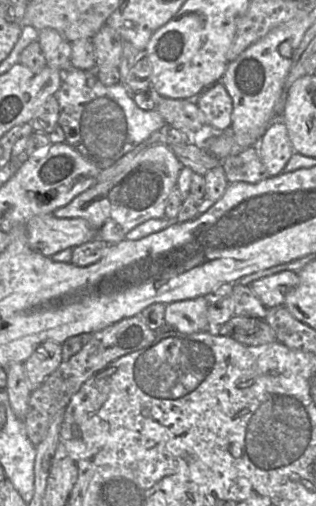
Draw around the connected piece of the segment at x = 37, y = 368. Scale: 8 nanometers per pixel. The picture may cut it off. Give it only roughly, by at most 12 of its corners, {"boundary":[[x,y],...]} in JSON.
{"boundary":[[41,343],[25,362],[31,391],[63,361],[62,344]]}

